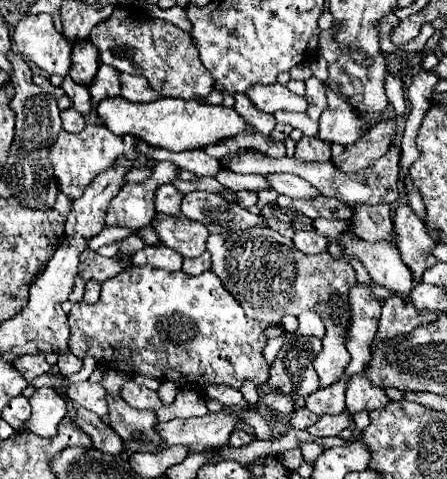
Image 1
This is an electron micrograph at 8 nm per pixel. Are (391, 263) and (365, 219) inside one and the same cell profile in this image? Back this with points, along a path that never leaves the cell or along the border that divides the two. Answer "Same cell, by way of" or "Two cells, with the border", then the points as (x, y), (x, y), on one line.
Two cells, with the border (346, 232), (351, 233), (355, 238), (363, 239), (367, 242), (389, 241), (390, 243), (395, 244)

